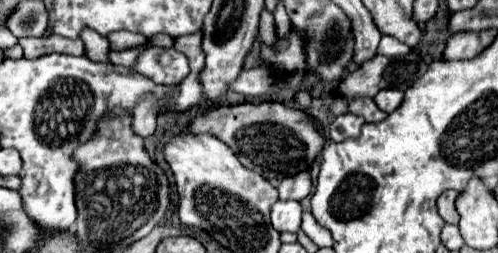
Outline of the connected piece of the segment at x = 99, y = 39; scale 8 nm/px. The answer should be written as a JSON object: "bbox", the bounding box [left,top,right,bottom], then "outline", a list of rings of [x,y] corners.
{"bbox":[80,30,110,62],"outline":[[[82,30],[80,38],[84,40],[84,46],[86,46],[86,56],[96,60],[96,62],[108,62],[108,50],[110,50],[110,44],[104,36],[100,34],[94,34],[92,30]]]}

